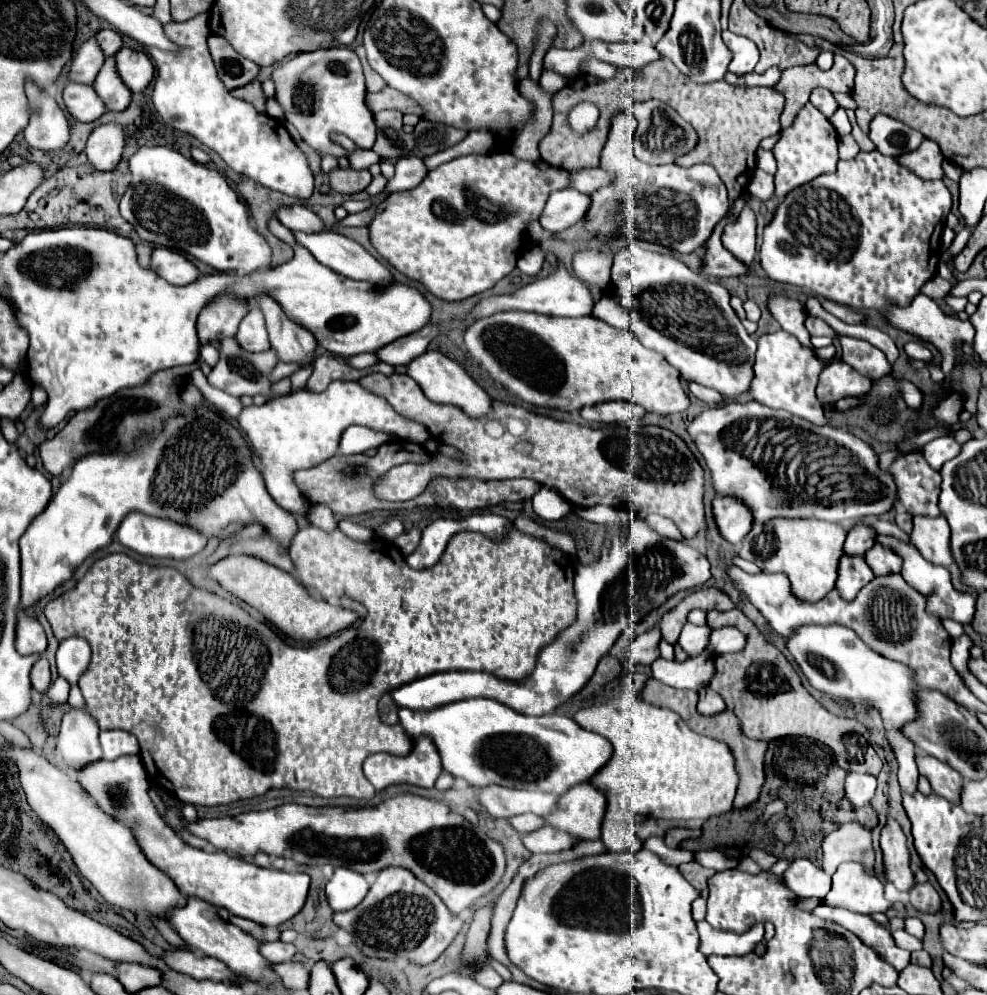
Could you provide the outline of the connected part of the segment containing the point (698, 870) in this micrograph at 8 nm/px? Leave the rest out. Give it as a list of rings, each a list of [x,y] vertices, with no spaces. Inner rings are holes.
[[[695,859],[688,863],[681,864],[679,869],[681,869],[681,873],[685,875],[685,879],[687,879],[689,883],[693,883],[693,887],[699,889],[699,891],[707,889],[707,879],[715,873],[713,869],[707,869],[707,867],[699,865]]]

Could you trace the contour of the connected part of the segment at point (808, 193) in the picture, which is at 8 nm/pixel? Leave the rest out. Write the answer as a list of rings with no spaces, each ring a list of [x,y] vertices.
[[[877,149],[869,151],[869,153],[861,151],[857,157],[853,157],[849,161],[839,161],[837,173],[821,175],[821,177],[813,179],[813,183],[805,183],[805,187],[797,187],[797,191],[793,189],[785,197],[785,201],[779,203],[779,207],[773,213],[773,219],[765,227],[763,245],[759,249],[759,263],[765,269],[767,277],[771,277],[775,281],[785,281],[791,285],[807,287],[821,297],[827,297],[831,301],[837,301],[837,303],[843,303],[843,305],[849,305],[855,309],[885,309],[887,303],[905,305],[905,303],[913,301],[913,297],[919,293],[921,285],[937,273],[937,263],[941,257],[941,233],[945,229],[945,219],[947,219],[949,211],[951,211],[951,193],[943,181],[921,179],[911,169],[903,167],[897,159],[885,157]]]

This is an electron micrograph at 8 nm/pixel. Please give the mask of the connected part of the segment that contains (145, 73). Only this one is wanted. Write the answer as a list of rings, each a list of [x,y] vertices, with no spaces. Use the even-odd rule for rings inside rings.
[[[121,47],[121,51],[117,53],[117,69],[121,73],[121,79],[125,79],[125,85],[133,93],[141,93],[155,75],[155,67],[149,55],[131,47]]]

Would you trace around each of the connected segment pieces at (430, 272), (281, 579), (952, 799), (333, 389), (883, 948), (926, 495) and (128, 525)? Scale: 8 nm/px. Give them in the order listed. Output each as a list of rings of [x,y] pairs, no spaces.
[[[491,151],[491,153],[485,153],[485,155],[465,155],[465,157],[457,157],[449,163],[443,163],[441,167],[433,169],[427,173],[427,177],[415,187],[415,189],[409,189],[409,191],[399,191],[399,193],[391,193],[377,209],[377,215],[375,219],[371,221],[369,229],[371,229],[371,243],[373,247],[387,259],[391,261],[393,267],[397,267],[403,275],[407,275],[409,279],[415,279],[415,281],[421,281],[433,295],[445,299],[445,301],[461,301],[461,299],[467,299],[475,293],[483,293],[485,289],[491,289],[499,279],[503,279],[505,275],[509,275],[513,269],[515,269],[515,263],[517,263],[517,257],[519,257],[519,245],[521,245],[521,237],[527,233],[527,225],[529,221],[533,219],[539,219],[543,207],[545,207],[545,201],[549,197],[551,191],[557,191],[557,189],[567,189],[571,187],[571,173],[561,169],[561,167],[553,167],[553,165],[547,165],[545,161],[523,161],[523,159],[517,159],[513,153],[507,153],[507,151]]]
[[[253,555],[225,557],[209,567],[209,575],[215,577],[223,585],[223,589],[235,593],[239,599],[259,609],[269,623],[273,623],[279,631],[293,637],[295,641],[313,643],[313,641],[325,639],[359,619],[355,611],[349,611],[349,609],[343,609],[341,605],[331,605],[325,599],[313,597],[297,577]]]
[[[917,753],[917,765],[919,765],[919,773],[927,775],[931,789],[937,795],[945,797],[953,805],[961,803],[963,777],[961,777],[959,771],[955,771],[947,763],[939,761],[937,757],[931,757],[931,755],[925,755],[925,753]]]
[[[333,381],[321,393],[297,391],[293,395],[275,397],[261,407],[245,407],[239,415],[241,431],[261,457],[261,471],[265,475],[267,491],[281,507],[287,507],[291,513],[305,513],[309,509],[307,499],[293,481],[293,473],[333,457],[339,447],[339,437],[349,425],[365,425],[377,431],[393,433],[399,439],[413,443],[431,439],[431,433],[425,425],[397,415],[393,407],[385,403],[385,399],[365,391],[357,381]]]
[[[821,905],[813,913],[855,933],[867,947],[875,949],[877,955],[889,959],[889,963],[893,963],[893,967],[897,967],[897,971],[901,971],[909,963],[909,951],[899,949],[895,945],[891,933],[887,931],[887,927],[873,921],[871,917],[857,915],[853,911],[845,911],[843,907],[831,907],[831,905]]]
[[[909,453],[899,457],[889,471],[897,479],[901,503],[911,515],[941,515],[937,507],[941,475],[927,465],[921,453]]]
[[[131,511],[123,523],[119,525],[117,529],[117,539],[141,553],[141,555],[149,555],[149,557],[169,557],[169,559],[189,559],[193,555],[197,555],[199,551],[205,549],[209,537],[201,535],[201,531],[197,531],[195,527],[187,527],[187,525],[181,525],[177,521],[171,521],[171,519],[159,519],[159,517],[151,517],[151,515],[145,515],[141,511]]]

